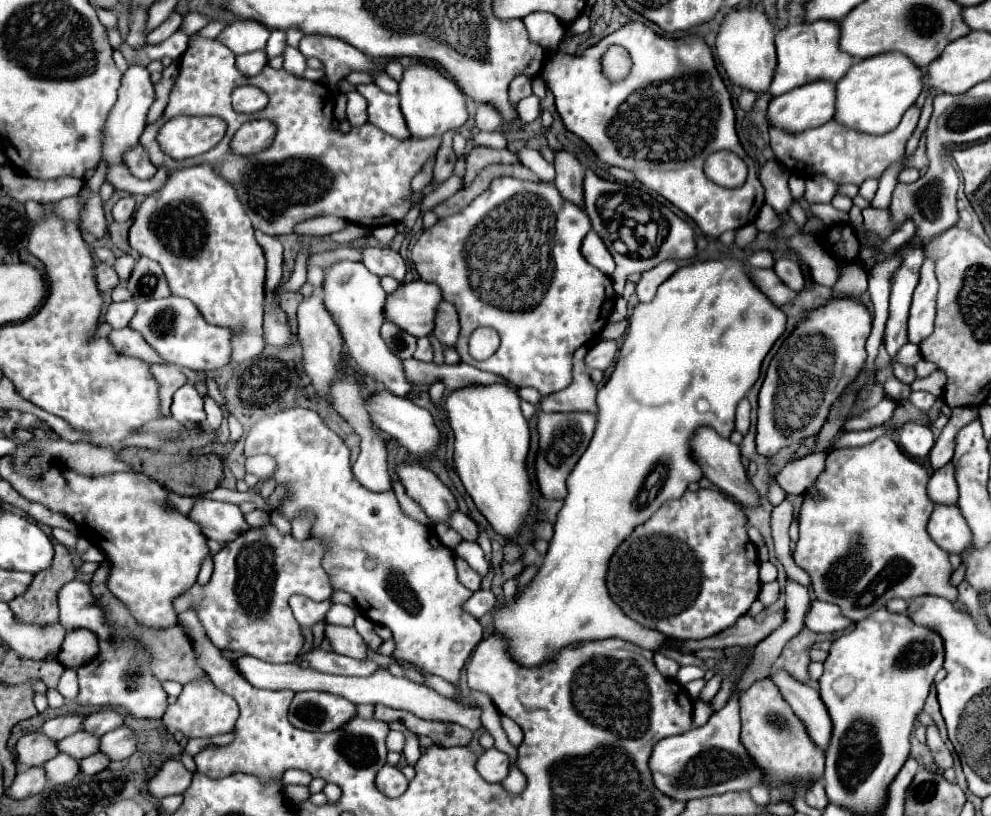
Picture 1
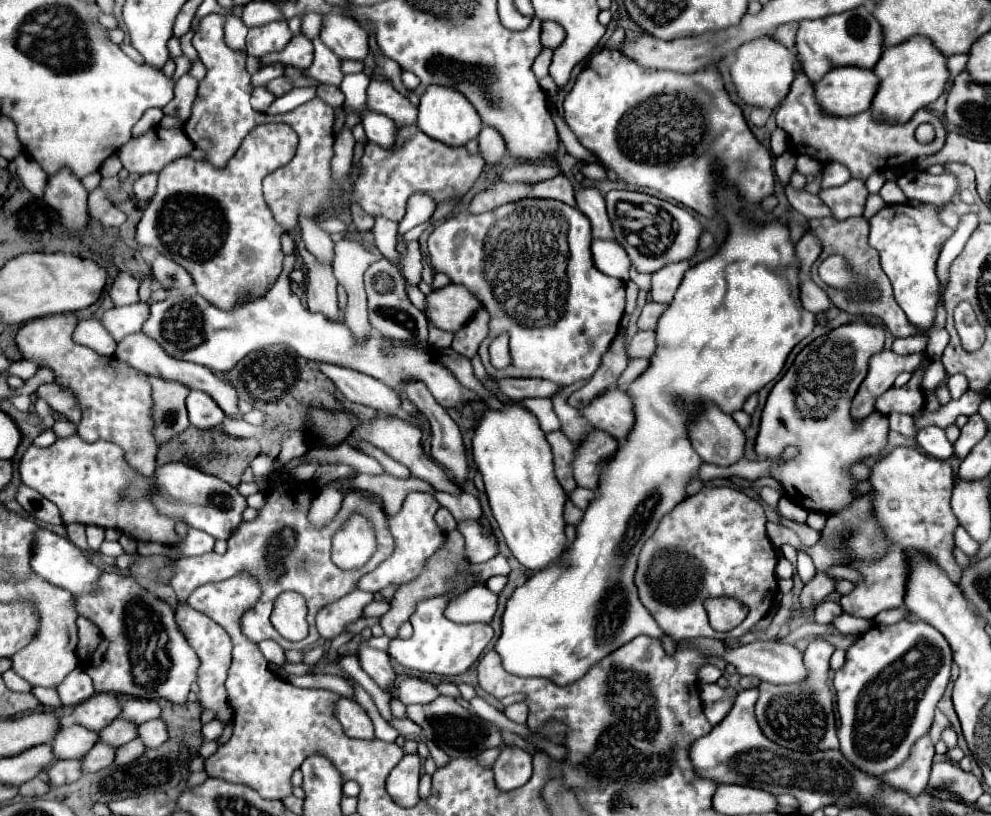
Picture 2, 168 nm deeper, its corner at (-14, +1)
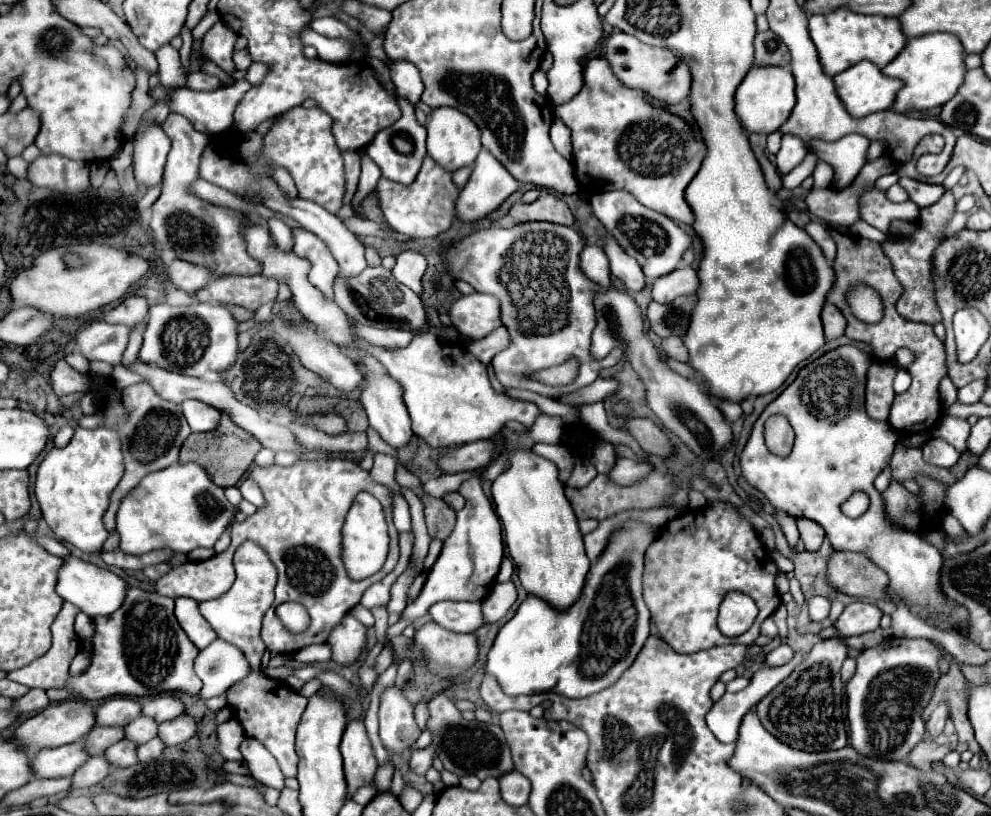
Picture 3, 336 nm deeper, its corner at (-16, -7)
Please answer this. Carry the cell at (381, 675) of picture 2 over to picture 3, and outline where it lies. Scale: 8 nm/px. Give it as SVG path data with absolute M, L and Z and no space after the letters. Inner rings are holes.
M388 687L380 697L380 739L386 749L400 755L410 749L420 737L420 727L414 721L414 709L404 699L402 691Z

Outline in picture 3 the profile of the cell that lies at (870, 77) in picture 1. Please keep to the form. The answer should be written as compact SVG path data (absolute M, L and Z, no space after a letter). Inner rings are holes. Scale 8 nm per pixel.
M932 33L924 37L912 37L902 49L902 53L884 67L886 75L904 81L904 87L898 91L892 109L898 113L924 111L924 109L940 107L946 101L950 101L964 83L964 75L966 75L964 57L966 57L964 47L960 39L952 33Z

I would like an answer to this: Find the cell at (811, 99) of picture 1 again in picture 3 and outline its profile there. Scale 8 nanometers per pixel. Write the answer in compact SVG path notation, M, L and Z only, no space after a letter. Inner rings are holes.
M860 61L854 67L834 77L836 91L852 117L866 117L876 111L890 109L902 81L888 77L870 61Z

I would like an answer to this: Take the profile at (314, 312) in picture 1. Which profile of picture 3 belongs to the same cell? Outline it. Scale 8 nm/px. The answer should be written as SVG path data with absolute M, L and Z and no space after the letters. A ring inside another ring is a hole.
M302 227L292 229L292 237L294 237L296 255L312 261L308 281L314 287L318 287L320 291L324 291L324 295L328 295L328 299L332 299L332 283L338 275L338 263L332 257L328 245L318 235L314 235Z

